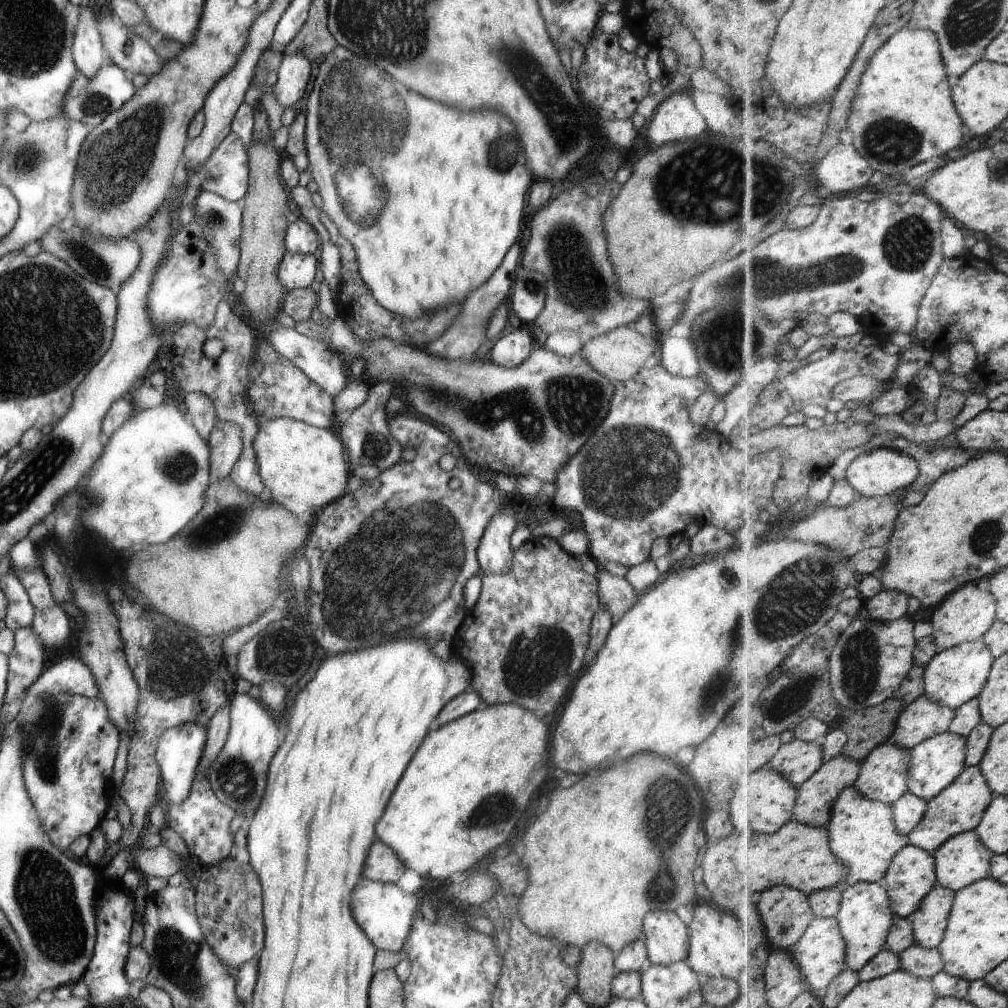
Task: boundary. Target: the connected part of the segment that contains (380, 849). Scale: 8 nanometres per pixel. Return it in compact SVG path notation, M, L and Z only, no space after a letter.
M381 842L371 844L363 864L363 878L381 883L396 883L405 870L393 850L389 850Z

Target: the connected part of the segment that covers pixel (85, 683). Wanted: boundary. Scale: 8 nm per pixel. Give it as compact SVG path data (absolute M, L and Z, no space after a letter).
M79 658L59 660L25 690L23 700L34 700L41 692L67 692L67 694L97 698L98 689L89 668Z

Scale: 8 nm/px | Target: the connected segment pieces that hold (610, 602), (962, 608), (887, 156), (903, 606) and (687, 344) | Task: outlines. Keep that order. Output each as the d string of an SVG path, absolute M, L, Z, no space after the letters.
M598 568L595 578L598 600L614 620L621 617L625 610L629 610L629 606L633 606L633 602L637 602L638 594L623 577L611 575Z
M970 583L957 590L957 593L951 594L934 612L931 621L934 629L932 634L917 642L916 665L926 668L944 649L955 648L984 638L997 620L996 611L995 596L990 591L981 590L977 583Z
M903 28L899 30L894 36L889 38L888 42L885 42L884 46L881 46L880 50L877 50L861 78L861 86L859 86L859 94L855 96L855 102L853 102L853 108L851 108L851 116L849 116L848 130L853 134L853 145L858 154L861 154L863 158L871 164L873 171L879 171L883 177L896 178L905 171L911 169L921 162L927 162L931 158L945 157L947 152L963 146L965 143L963 140L963 128L964 120L961 119L959 112L957 112L956 104L953 103L952 88L949 86L948 72L945 70L944 59L941 56L940 39L937 38L937 34L934 34L931 30L920 29L913 30L913 28Z
M883 590L875 598L864 601L870 618L889 623L907 616L907 600L905 592Z
M664 336L660 339L660 344L660 366L665 372L685 378L699 374L695 346L689 338Z

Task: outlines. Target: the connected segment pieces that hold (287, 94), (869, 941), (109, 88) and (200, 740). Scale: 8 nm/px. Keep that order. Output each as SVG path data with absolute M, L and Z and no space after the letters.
M284 52L277 66L277 82L271 92L277 102L284 108L296 108L299 99L305 94L309 82L311 66L305 54L288 54Z
M861 882L860 885L842 890L842 896L840 912L836 918L847 947L846 963L848 969L859 972L887 948L895 915L888 892L878 883Z
M112 64L102 65L93 78L83 76L81 72L77 72L73 76L73 82L67 86L65 94L63 94L63 102L61 102L61 113L67 119L81 122L87 128L93 128L100 124L113 110L121 107L135 94L136 89L129 76Z
M183 722L180 726L171 726L163 730L157 736L157 742L154 745L154 760L157 762L164 803L179 804L189 794L189 786L195 775L197 762L203 754L203 746L207 740L207 727L208 724L201 726L195 722Z

